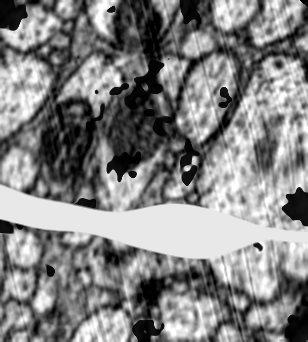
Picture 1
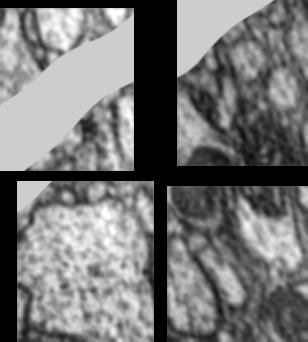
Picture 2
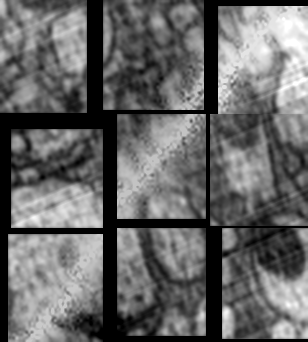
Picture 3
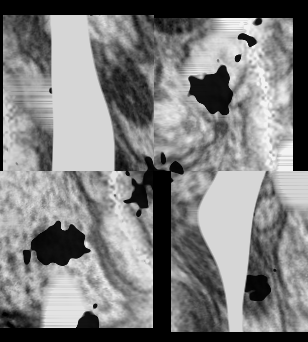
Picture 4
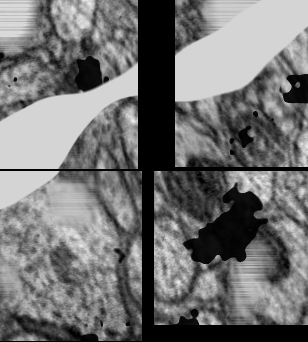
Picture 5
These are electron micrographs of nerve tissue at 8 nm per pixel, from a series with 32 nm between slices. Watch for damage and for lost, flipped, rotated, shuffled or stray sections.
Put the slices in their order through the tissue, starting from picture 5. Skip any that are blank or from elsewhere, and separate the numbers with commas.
5, 1, 3, 4, 2

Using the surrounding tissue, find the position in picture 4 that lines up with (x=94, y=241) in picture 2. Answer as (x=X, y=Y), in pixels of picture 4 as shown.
(x=41, y=200)

